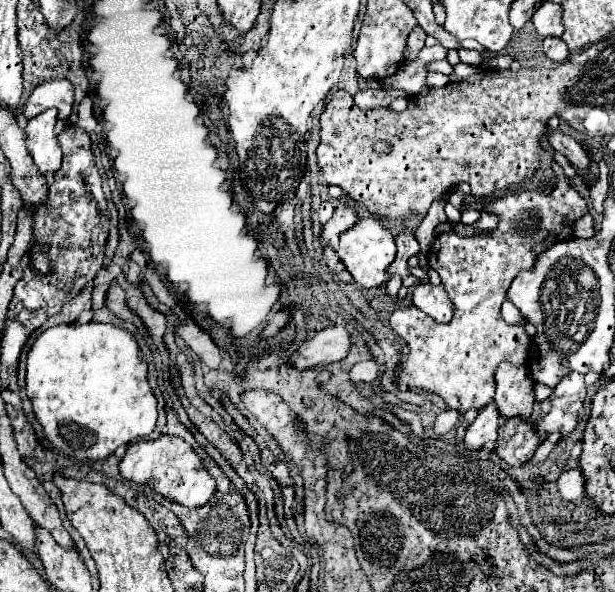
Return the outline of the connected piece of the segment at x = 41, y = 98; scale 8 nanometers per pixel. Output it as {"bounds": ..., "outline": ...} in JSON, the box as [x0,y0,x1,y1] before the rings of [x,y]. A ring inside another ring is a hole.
{"bounds":[21,79,75,121],"outline":[[[69,79],[41,83],[39,87],[35,87],[27,103],[21,107],[21,113],[25,115],[25,119],[33,119],[51,107],[57,107],[59,119],[65,121],[73,111],[73,93],[75,93],[75,87]]]}

